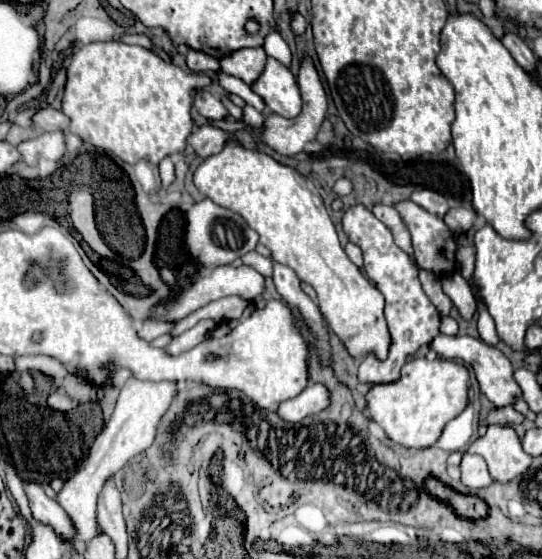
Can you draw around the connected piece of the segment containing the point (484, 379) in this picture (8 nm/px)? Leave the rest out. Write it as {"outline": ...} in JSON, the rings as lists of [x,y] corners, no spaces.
{"outline":[[[441,333],[429,343],[429,347],[433,351],[437,351],[437,355],[443,359],[461,359],[461,361],[469,363],[475,371],[481,393],[485,393],[493,405],[497,405],[497,407],[511,405],[517,397],[521,397],[521,389],[513,381],[513,367],[497,347],[491,347],[485,341],[475,339],[475,337],[459,337],[459,335],[449,337],[449,335],[441,335]]]}

